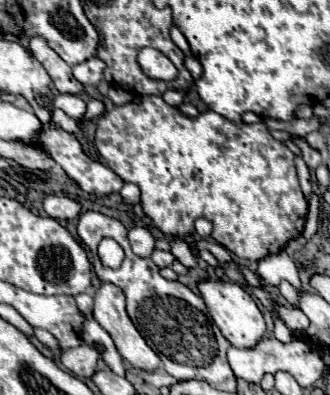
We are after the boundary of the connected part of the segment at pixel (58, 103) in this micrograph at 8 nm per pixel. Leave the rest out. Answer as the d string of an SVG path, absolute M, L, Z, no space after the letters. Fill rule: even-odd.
M58 94L54 98L54 106L60 108L66 116L70 116L74 120L82 120L84 112L86 112L86 102L74 94Z

